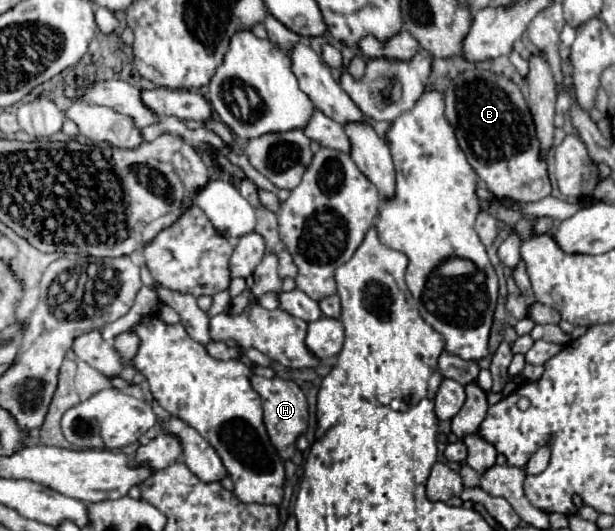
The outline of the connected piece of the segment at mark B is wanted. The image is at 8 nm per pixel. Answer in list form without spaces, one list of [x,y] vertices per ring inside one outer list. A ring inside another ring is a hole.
[[[484,69],[464,71],[446,89],[444,105],[458,145],[490,193],[512,201],[540,201],[550,195],[552,187],[546,163],[540,161],[540,143],[528,103],[510,79]]]

